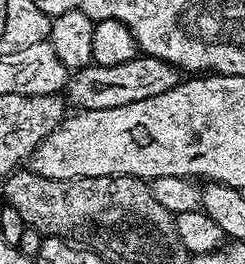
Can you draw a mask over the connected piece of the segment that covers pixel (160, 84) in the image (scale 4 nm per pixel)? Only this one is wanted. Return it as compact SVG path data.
M137 56L130 62L118 63L117 66L88 65L77 69L65 85L67 101L77 109L88 111L113 109L115 106L126 106L130 102L140 102L145 98L166 93L182 82L182 74L172 64L153 56Z

